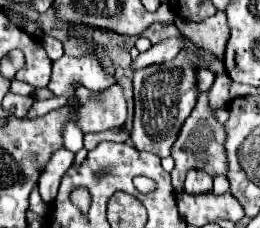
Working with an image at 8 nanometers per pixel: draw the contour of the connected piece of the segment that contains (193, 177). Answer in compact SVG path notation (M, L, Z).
M192 168L192 172L188 172L188 176L186 176L186 192L188 194L204 194L210 190L212 190L212 176Z

